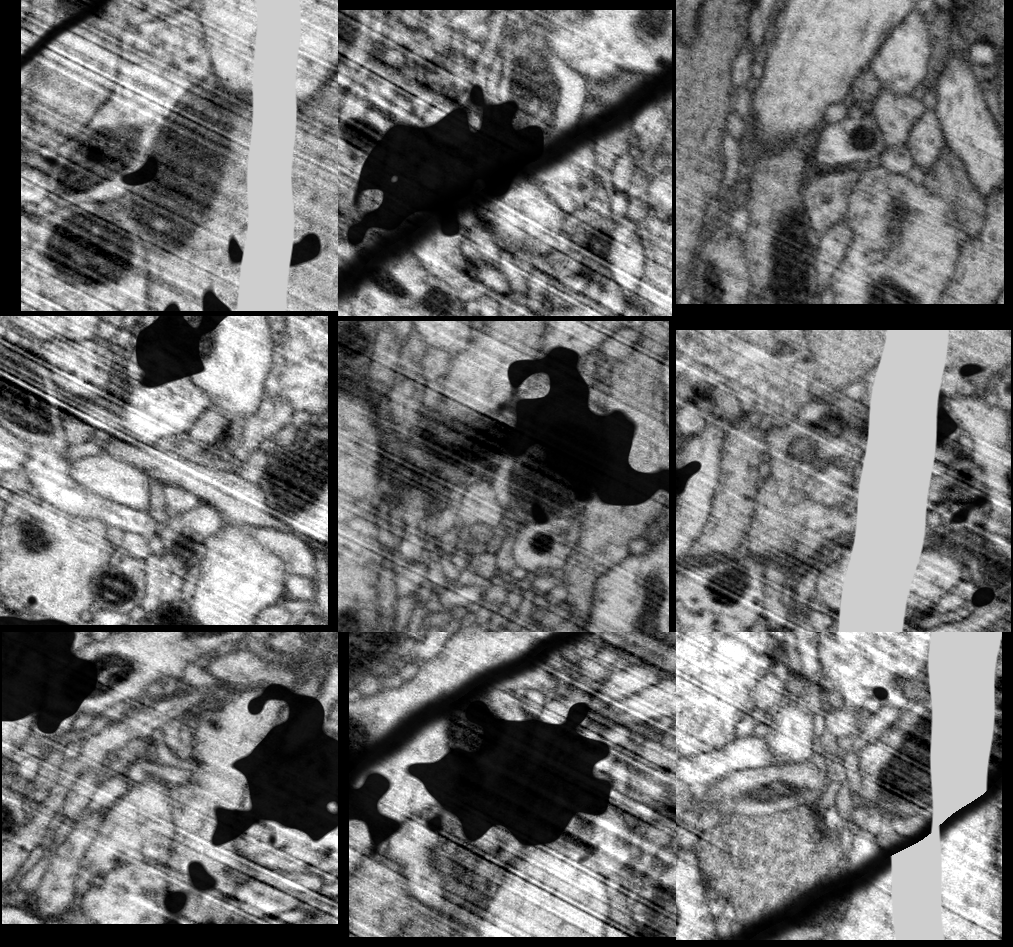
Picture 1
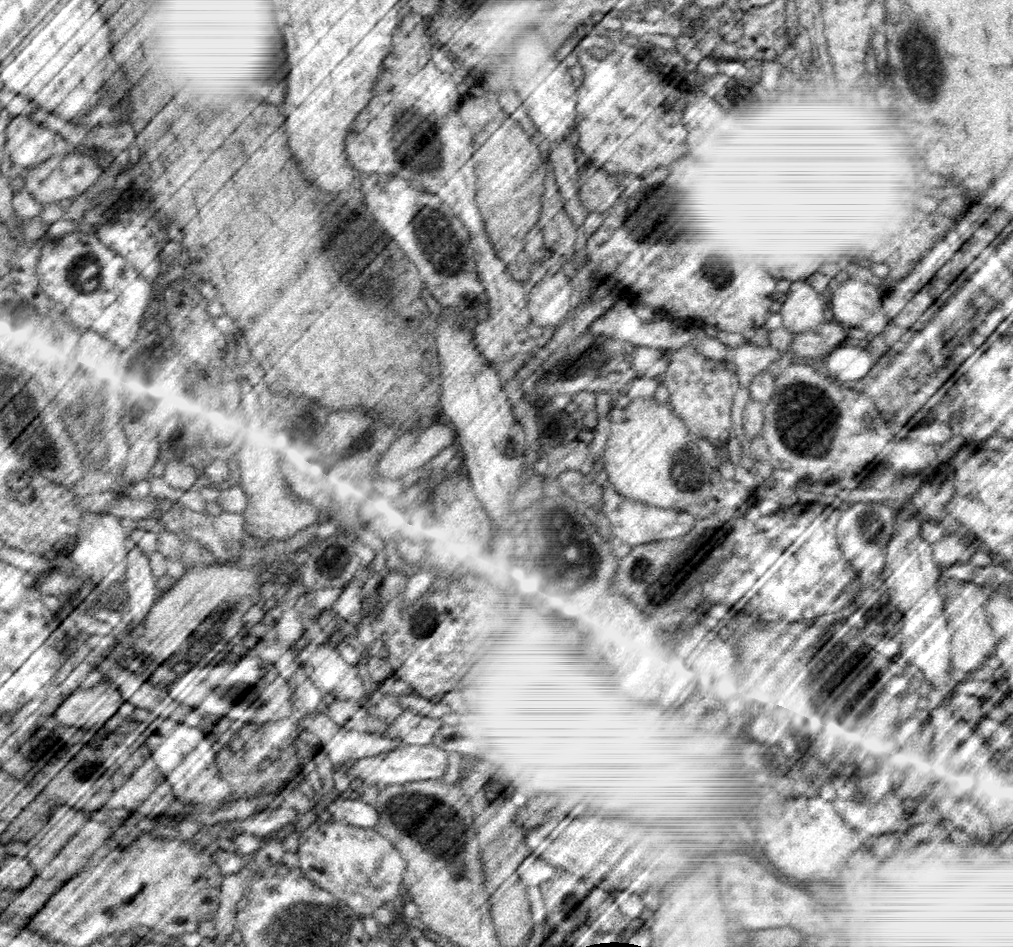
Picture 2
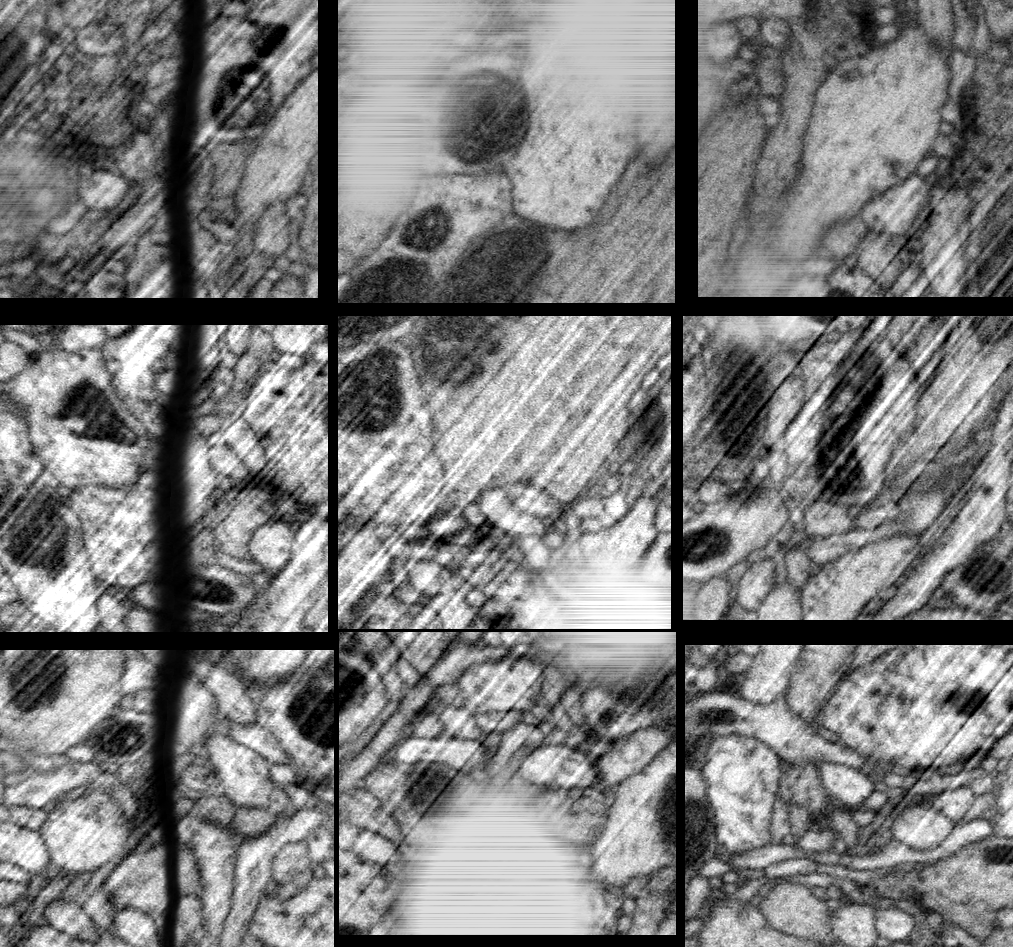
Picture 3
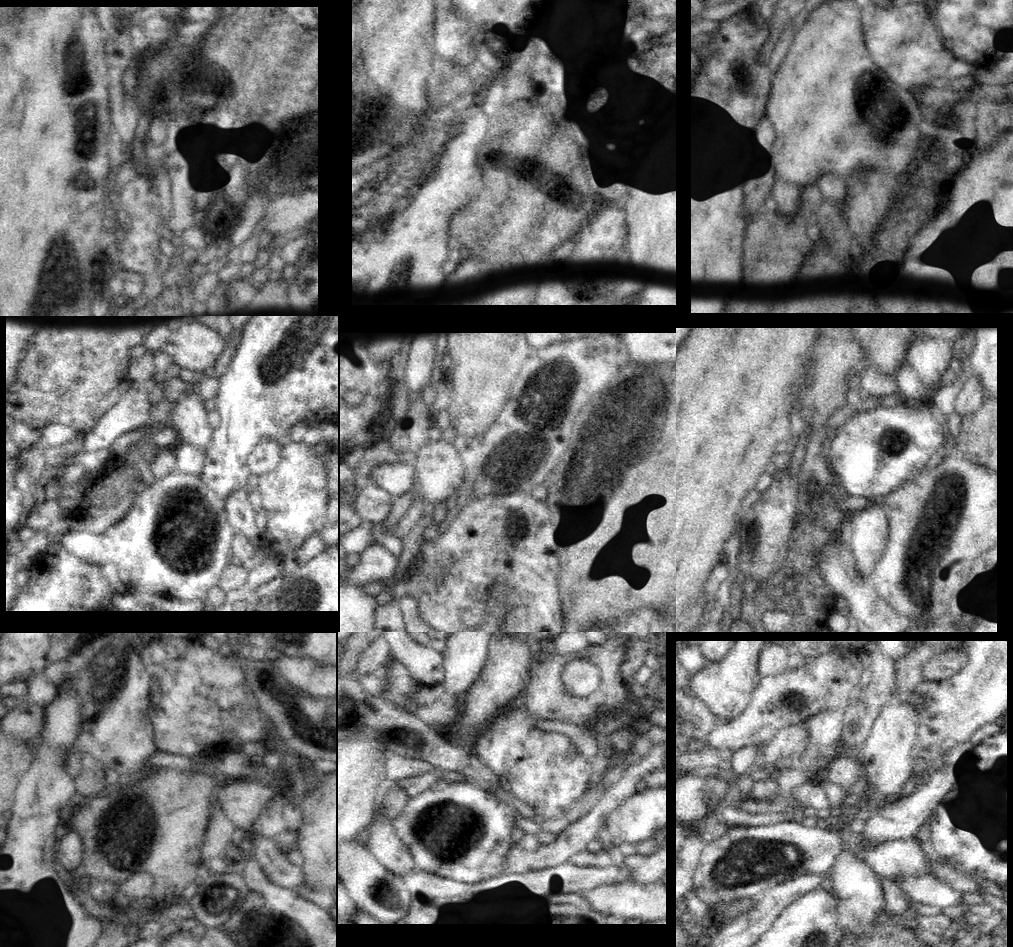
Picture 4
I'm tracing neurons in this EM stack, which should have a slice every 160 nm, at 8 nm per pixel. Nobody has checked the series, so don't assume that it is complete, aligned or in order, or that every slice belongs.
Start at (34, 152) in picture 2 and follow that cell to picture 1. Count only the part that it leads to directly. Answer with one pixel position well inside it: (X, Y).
(902, 63)

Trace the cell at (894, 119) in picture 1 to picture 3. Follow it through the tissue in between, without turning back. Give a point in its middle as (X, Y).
(877, 257)

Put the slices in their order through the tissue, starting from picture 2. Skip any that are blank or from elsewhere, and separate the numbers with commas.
2, 4, 3, 1

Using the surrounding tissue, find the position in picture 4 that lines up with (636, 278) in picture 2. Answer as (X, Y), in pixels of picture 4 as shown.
(358, 415)

